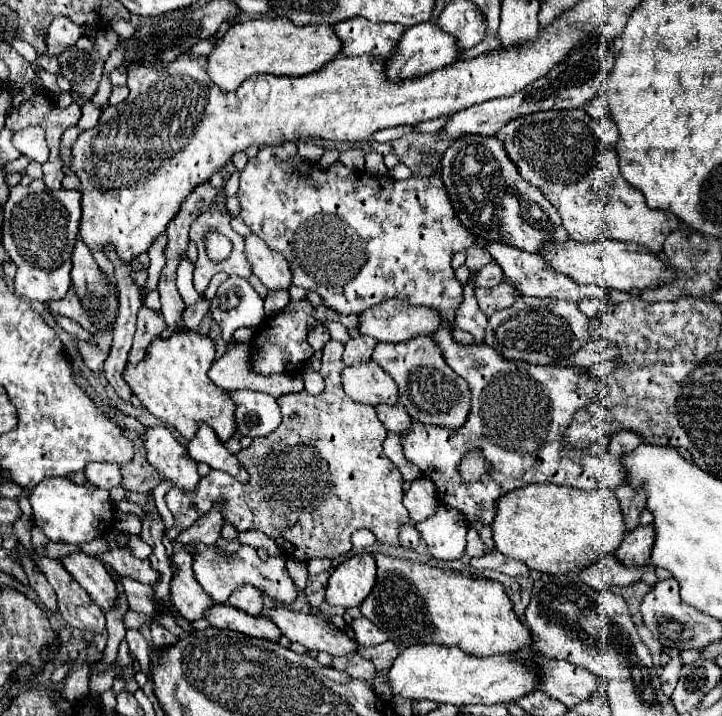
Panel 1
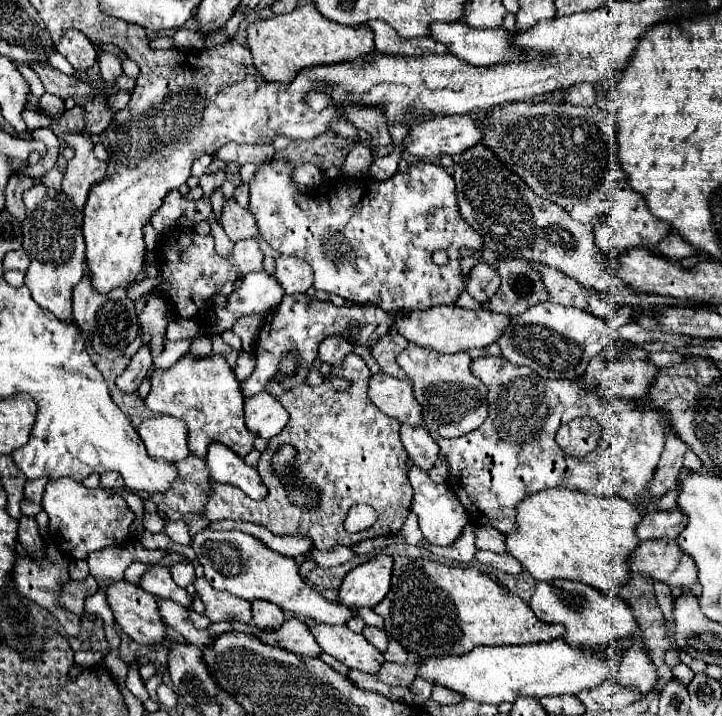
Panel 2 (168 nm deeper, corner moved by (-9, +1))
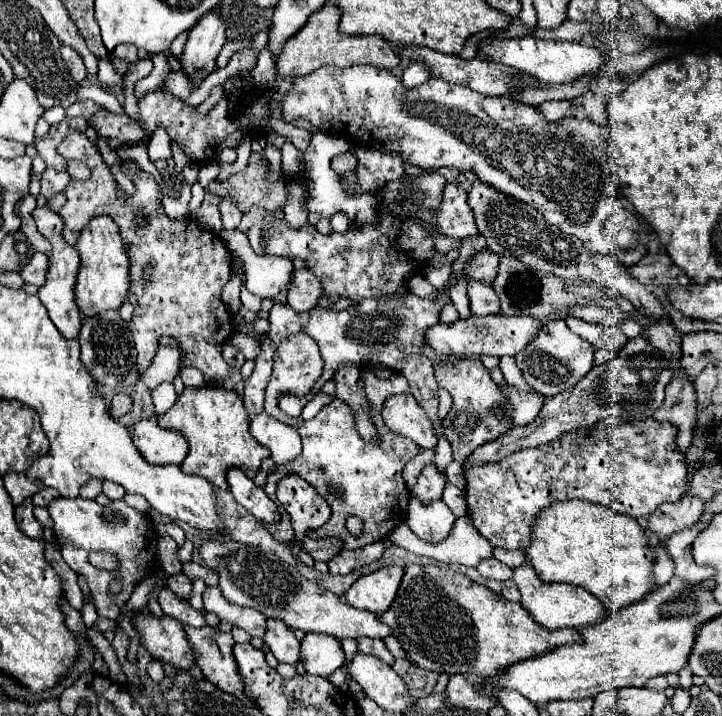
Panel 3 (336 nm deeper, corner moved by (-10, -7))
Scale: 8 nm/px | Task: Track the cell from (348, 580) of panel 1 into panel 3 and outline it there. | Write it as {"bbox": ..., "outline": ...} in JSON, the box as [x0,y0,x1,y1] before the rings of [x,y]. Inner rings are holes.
{"bbox":[344,565,404,615],"outline":[[[388,565],[376,569],[370,575],[360,577],[344,595],[346,603],[352,607],[360,607],[382,615],[394,601],[396,591],[400,587],[404,569],[398,565]]]}

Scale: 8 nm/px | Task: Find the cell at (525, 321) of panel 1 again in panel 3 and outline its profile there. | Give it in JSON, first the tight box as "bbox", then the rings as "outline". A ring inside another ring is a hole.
{"bbox":[514,319,594,397],"outline":[[[556,319],[548,321],[538,333],[538,337],[528,345],[528,349],[520,351],[514,359],[518,369],[522,371],[522,377],[530,387],[534,387],[534,391],[542,393],[544,397],[556,397],[558,393],[572,389],[592,369],[594,347],[582,337],[574,335],[566,327],[564,319]]]}

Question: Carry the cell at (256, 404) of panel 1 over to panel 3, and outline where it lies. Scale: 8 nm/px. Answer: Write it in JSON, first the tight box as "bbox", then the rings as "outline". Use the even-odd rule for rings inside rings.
{"bbox":[250,413,302,465],"outline":[[[260,413],[252,419],[250,433],[262,447],[270,449],[276,465],[286,465],[300,455],[302,443],[296,429],[270,417],[268,413]]]}

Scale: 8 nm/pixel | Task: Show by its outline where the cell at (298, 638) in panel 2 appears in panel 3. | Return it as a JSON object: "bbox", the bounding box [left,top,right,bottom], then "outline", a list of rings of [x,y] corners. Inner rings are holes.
{"bbox":[302,633,344,677],"outline":[[[308,633],[302,639],[302,665],[310,675],[328,677],[344,665],[344,651],[336,637]]]}

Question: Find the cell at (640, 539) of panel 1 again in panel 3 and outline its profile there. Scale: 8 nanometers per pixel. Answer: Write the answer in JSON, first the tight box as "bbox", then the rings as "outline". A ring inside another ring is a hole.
{"bbox":[648,495,704,539],"outline":[[[684,495],[678,503],[664,503],[648,517],[650,531],[656,533],[658,539],[668,539],[672,533],[678,533],[690,525],[694,525],[704,511],[704,501],[700,497]]]}

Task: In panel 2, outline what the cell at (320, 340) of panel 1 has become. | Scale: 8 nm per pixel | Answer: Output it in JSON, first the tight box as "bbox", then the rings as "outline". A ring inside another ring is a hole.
{"bbox":[319,337,353,365],"outline":[[[327,337],[327,341],[321,341],[319,359],[327,365],[339,365],[343,357],[351,351],[353,351],[353,345],[343,337]]]}

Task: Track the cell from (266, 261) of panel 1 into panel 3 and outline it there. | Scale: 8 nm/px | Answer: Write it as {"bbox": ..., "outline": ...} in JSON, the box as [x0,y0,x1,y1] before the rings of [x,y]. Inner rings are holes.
{"bbox":[288,269,324,313],"outline":[[[296,269],[288,291],[288,305],[296,309],[296,313],[310,311],[316,307],[322,291],[324,289],[320,285],[320,279],[310,269]]]}

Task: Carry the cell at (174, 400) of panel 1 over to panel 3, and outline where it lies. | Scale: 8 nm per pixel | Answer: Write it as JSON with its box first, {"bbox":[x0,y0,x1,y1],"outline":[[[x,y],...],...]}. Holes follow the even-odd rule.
{"bbox":[158,385,268,491],"outline":[[[206,385],[202,389],[184,389],[176,405],[166,415],[158,417],[158,425],[162,429],[174,429],[182,433],[190,445],[190,451],[180,465],[182,471],[206,477],[210,483],[224,491],[228,489],[228,469],[242,469],[250,479],[254,479],[262,461],[268,457],[268,449],[260,447],[260,443],[256,443],[250,435],[248,421],[250,417],[244,409],[242,397],[236,391],[214,385]]]}

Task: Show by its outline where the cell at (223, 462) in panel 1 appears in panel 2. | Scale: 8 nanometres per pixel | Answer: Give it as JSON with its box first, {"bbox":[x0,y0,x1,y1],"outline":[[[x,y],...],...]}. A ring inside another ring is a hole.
{"bbox":[205,443,267,499],"outline":[[[223,443],[209,445],[205,465],[211,469],[211,477],[215,481],[239,487],[251,499],[263,499],[267,495],[267,487],[263,485],[257,469],[245,465],[243,459]]]}

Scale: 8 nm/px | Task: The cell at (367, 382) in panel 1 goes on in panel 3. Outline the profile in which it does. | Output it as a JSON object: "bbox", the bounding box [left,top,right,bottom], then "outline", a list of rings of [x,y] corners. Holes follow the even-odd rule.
{"bbox":[382,395,436,449],"outline":[[[394,395],[386,399],[382,411],[384,423],[390,431],[412,439],[420,449],[436,447],[436,431],[426,415],[426,411],[418,405],[418,401],[406,395]]]}

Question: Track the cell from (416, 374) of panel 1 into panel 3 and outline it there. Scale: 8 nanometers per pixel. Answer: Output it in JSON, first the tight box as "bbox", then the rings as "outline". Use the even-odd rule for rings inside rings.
{"bbox":[434,359,512,463],"outline":[[[464,359],[456,367],[442,363],[434,369],[440,387],[444,387],[454,399],[452,411],[444,417],[446,439],[454,449],[454,461],[462,463],[476,447],[494,441],[496,437],[512,429],[510,401],[502,395],[502,389],[492,381],[488,369],[482,365],[480,359]]]}

